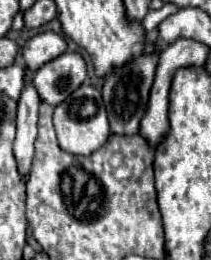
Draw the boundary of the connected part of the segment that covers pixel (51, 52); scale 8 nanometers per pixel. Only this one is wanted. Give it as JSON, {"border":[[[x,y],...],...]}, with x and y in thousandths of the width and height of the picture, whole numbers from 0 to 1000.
{"border":[[[213,119],[185,127],[166,142],[147,142],[118,181],[109,181],[109,227],[128,242],[128,258],[147,258],[147,273],[175,273],[194,250],[213,250],[223,235],[261,227],[270,212],[318,196],[318,165],[289,135],[270,135],[261,119]]]}

